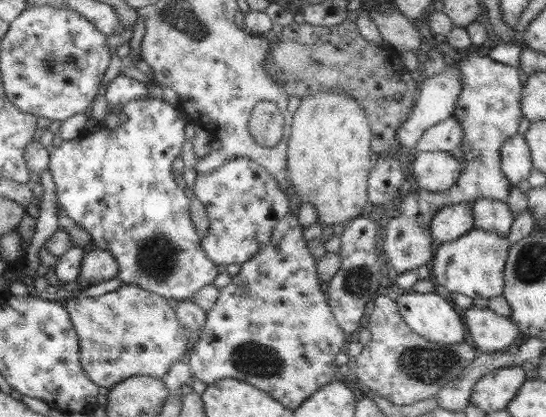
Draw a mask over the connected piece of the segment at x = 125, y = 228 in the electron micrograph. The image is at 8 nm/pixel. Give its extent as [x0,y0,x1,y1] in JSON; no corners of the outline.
[49,98,219,301]

